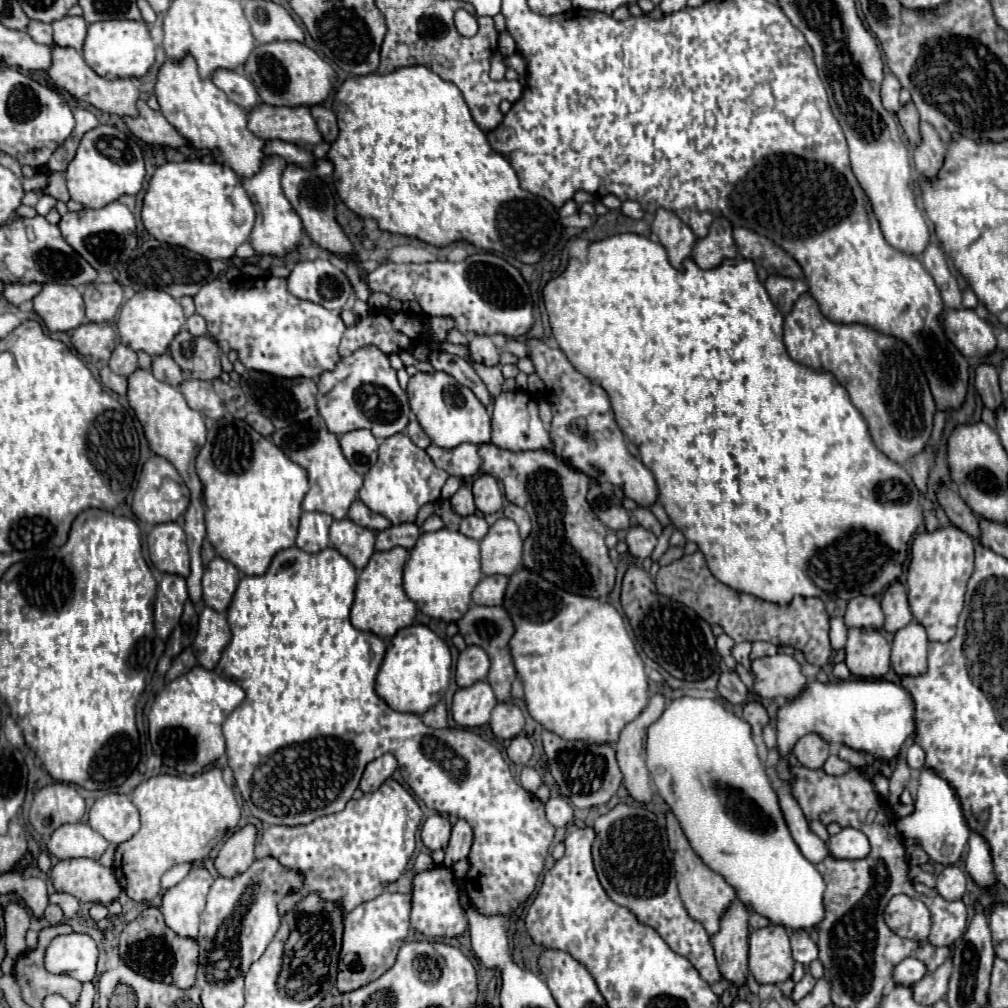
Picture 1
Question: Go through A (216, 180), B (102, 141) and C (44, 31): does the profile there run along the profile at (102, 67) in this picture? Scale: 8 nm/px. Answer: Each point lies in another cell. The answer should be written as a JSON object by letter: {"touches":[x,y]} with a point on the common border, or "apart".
{"A":"apart","B":"apart","C":"apart"}

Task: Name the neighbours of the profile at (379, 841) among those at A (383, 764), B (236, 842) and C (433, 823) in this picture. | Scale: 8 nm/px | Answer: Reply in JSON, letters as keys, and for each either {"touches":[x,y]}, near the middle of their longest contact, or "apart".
{"A":{"touches":[379,786]},"B":{"touches":[256,844]},"C":{"touches":[418,830]}}

